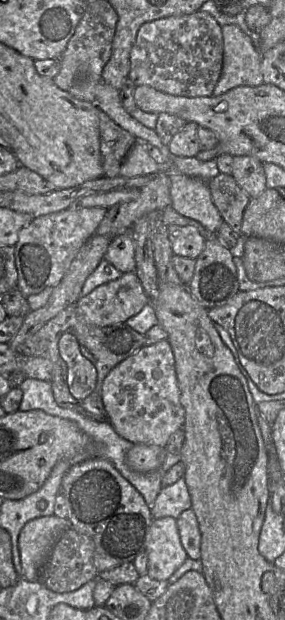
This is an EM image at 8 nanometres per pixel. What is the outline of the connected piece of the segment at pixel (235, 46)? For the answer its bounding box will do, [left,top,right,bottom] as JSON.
[213,25,264,96]

